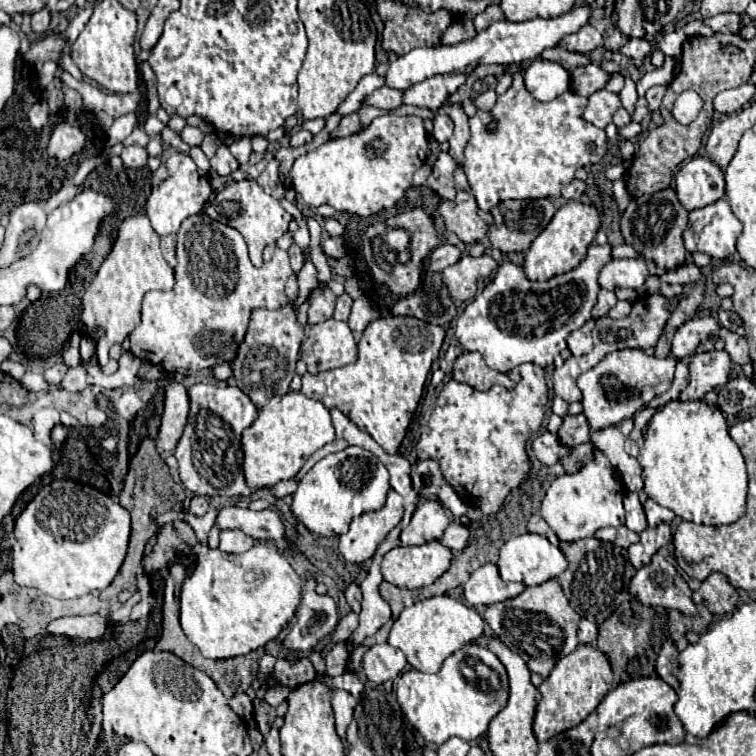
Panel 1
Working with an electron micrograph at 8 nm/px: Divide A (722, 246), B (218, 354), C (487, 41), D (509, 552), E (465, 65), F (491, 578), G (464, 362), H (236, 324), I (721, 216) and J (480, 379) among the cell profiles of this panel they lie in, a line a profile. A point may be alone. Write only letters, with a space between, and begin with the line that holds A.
A I
B H
C E
D
F
G J

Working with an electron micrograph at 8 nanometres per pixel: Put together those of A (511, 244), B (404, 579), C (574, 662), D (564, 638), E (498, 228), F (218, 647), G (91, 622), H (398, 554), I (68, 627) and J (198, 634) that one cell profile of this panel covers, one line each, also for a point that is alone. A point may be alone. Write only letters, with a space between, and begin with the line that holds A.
A E
B H
C
D
F J
G I

